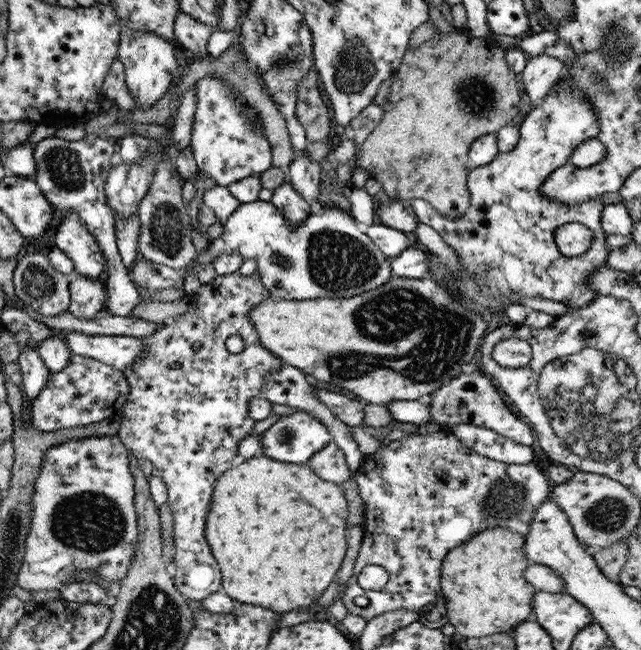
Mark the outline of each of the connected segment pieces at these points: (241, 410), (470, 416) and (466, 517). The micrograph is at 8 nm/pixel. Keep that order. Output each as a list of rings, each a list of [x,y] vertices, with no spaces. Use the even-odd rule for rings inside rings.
[[[256,270],[250,275],[242,275],[238,271],[216,275],[213,282],[200,285],[187,314],[174,316],[174,321],[160,325],[154,335],[140,337],[144,344],[144,357],[123,372],[130,383],[130,392],[123,404],[124,417],[120,418],[117,436],[127,451],[138,459],[146,458],[163,478],[170,514],[174,518],[172,536],[176,552],[171,570],[176,588],[187,599],[202,602],[208,595],[223,588],[220,586],[220,568],[206,542],[205,524],[217,476],[238,463],[240,440],[250,436],[256,426],[256,421],[248,413],[250,399],[261,395],[270,372],[282,368],[282,359],[260,343],[249,316],[254,308],[270,298]],[[232,334],[238,334],[244,341],[240,353],[231,353],[226,348],[226,339]],[[174,362],[182,365],[178,369],[170,369],[170,364]]]
[[[478,370],[469,375],[458,374],[453,381],[446,382],[441,388],[434,390],[430,394],[430,398],[431,401],[428,403],[430,411],[432,411],[430,423],[438,423],[442,427],[444,425],[452,427],[462,423],[472,423],[474,426],[489,428],[524,446],[531,446],[532,442],[536,440],[531,426],[522,420],[514,412],[514,409],[505,402],[494,382]]]
[[[442,429],[427,434],[412,433],[407,438],[391,441],[385,448],[366,455],[362,466],[353,476],[365,504],[361,526],[366,531],[366,536],[362,540],[342,601],[348,612],[366,619],[366,622],[390,610],[404,608],[423,612],[435,606],[437,598],[442,597],[442,560],[450,549],[462,546],[486,528],[507,528],[526,536],[534,512],[542,502],[549,499],[552,485],[534,463],[506,464],[504,461],[488,459],[462,444],[453,433],[446,434]],[[370,564],[382,566],[389,574],[388,583],[378,591],[369,591],[358,585],[358,575],[364,566]],[[358,596],[369,598],[369,604],[365,608],[354,603],[354,598]]]

